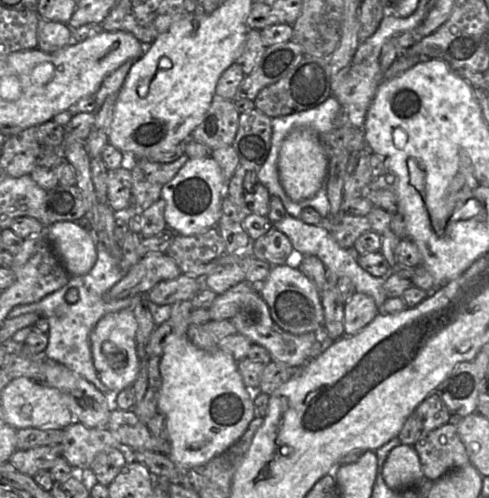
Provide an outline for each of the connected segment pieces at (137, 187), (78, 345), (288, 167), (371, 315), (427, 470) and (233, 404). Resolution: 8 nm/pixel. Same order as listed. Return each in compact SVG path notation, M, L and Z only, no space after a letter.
M183 155L170 163L139 159L131 171L131 204L140 213L161 198L162 187L171 181L190 158Z
M96 242L97 260L89 273L71 276L67 285L46 296L41 301L13 308L7 318L13 319L24 314L34 313L48 320L48 344L43 352L47 358L67 366L72 371L84 377L95 387L105 384L100 380L95 369L90 334L97 322L104 315L131 307L131 298L110 299L109 290L123 278L123 272L116 260L103 243Z
M297 128L287 135L279 152L278 173L281 186L286 195L294 202L312 197L325 181L327 183L328 157L314 131Z
M355 292L344 304L344 333L352 336L371 323L379 314L374 299L367 294Z
M454 420L437 429L422 431L413 447L419 456L424 479L430 482L470 463Z
M181 301L172 305L172 337L164 349L160 360L161 385L158 410L165 417L170 437L169 458L180 473L190 469L201 469L212 458L223 453L246 431L255 417L254 393L247 389L238 370L238 362L222 349L214 353L202 350L191 343L187 337L191 301Z

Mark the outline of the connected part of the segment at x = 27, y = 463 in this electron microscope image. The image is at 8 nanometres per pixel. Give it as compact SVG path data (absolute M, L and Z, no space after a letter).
M40 446L16 450L9 462L21 473L33 477L41 470L50 470L61 457L59 446Z

